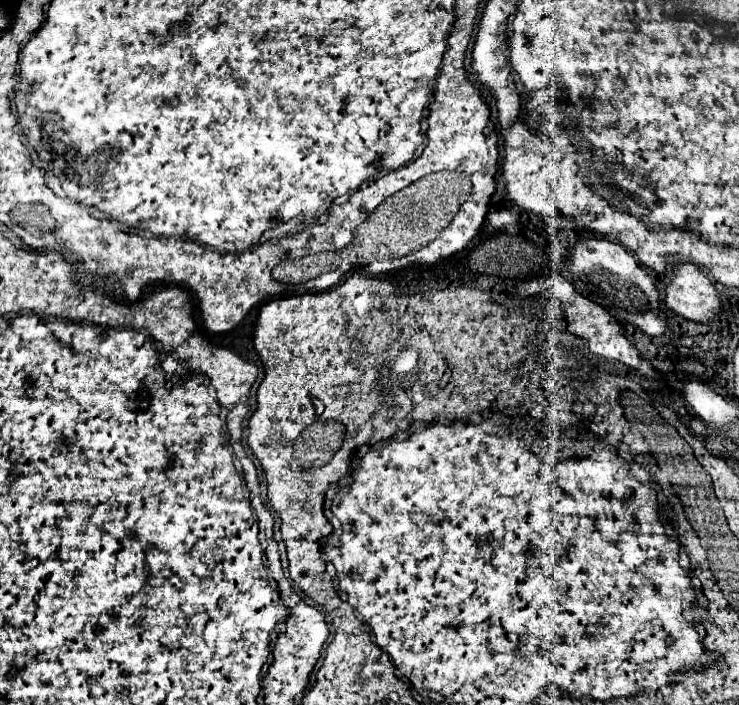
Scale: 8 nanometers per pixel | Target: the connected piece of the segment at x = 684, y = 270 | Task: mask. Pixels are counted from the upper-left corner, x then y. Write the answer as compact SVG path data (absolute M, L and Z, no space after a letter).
M690 261L676 265L672 281L666 285L664 303L684 319L698 323L716 319L722 311L720 297L710 279Z

